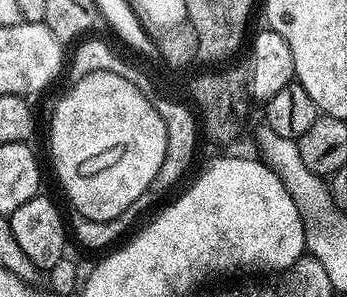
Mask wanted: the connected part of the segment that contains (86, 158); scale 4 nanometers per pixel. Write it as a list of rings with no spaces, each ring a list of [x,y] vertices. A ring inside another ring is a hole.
[[[114,73],[90,74],[73,83],[70,88],[72,89],[56,104],[56,132],[52,132],[48,136],[48,144],[52,147],[52,168],[56,171],[56,176],[60,179],[60,184],[64,187],[64,192],[68,195],[68,200],[73,204],[72,208],[77,213],[94,220],[118,218],[119,215],[134,206],[131,204],[139,205],[144,199],[144,191],[150,186],[150,182],[154,182],[154,174],[158,174],[158,170],[162,166],[162,158],[166,158],[166,122],[162,122],[162,114],[158,114],[158,110],[154,110],[154,106],[147,96],[142,94],[142,90],[138,90],[138,86],[134,86],[133,83]]]

